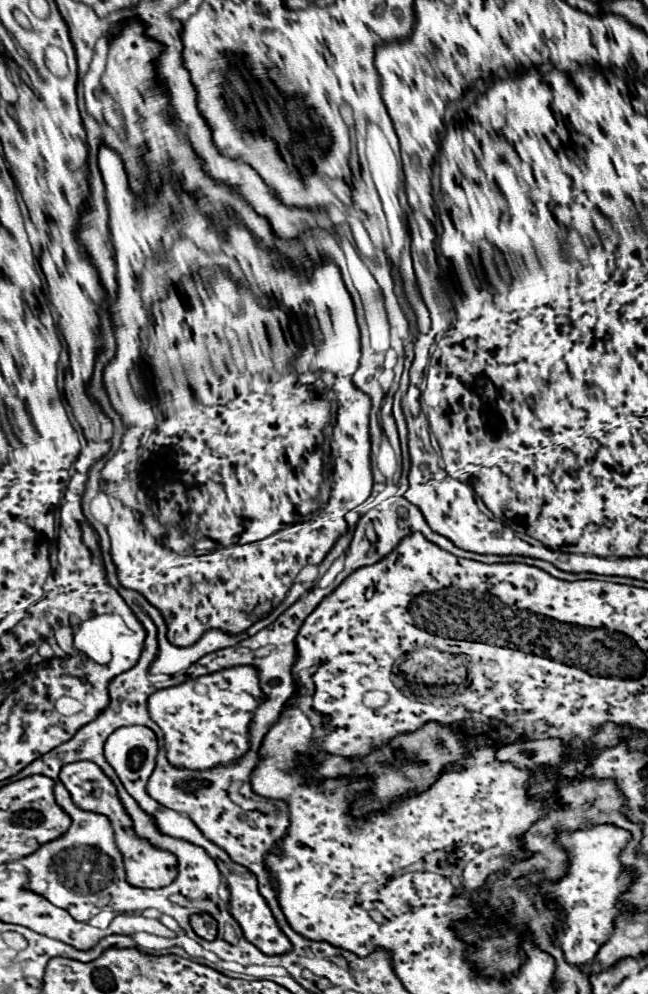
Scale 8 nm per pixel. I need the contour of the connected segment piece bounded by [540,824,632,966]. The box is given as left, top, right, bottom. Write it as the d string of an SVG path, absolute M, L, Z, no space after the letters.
M612 824L596 826L592 830L560 830L556 840L570 852L570 870L554 884L542 884L540 890L548 900L556 900L566 918L566 928L558 934L558 942L570 964L584 964L594 960L602 942L612 932L612 920L618 914L616 898L624 892L632 880L632 874L620 864L618 852L630 840L630 834Z

